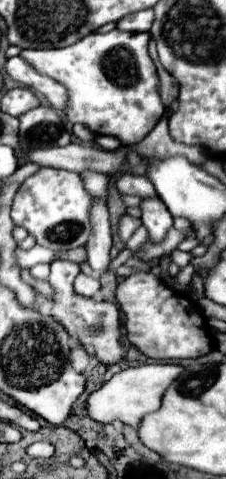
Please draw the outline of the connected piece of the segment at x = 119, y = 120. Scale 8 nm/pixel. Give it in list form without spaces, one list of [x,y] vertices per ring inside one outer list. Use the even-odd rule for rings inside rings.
[[[114,29],[110,33],[90,33],[82,37],[70,47],[62,49],[22,49],[20,57],[28,65],[32,65],[38,73],[52,77],[68,91],[68,107],[66,117],[70,123],[82,123],[96,135],[112,135],[120,139],[122,145],[136,145],[140,143],[160,121],[164,113],[164,105],[158,93],[158,75],[154,61],[148,55],[148,41],[150,33],[126,33]]]

